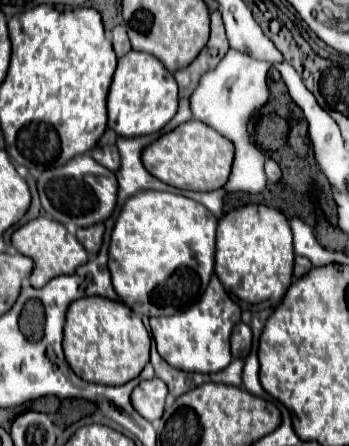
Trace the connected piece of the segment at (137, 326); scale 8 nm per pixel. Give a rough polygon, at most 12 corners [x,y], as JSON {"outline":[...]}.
{"outline":[[102,296],[66,312],[64,356],[120,386],[150,360],[138,314]]}

